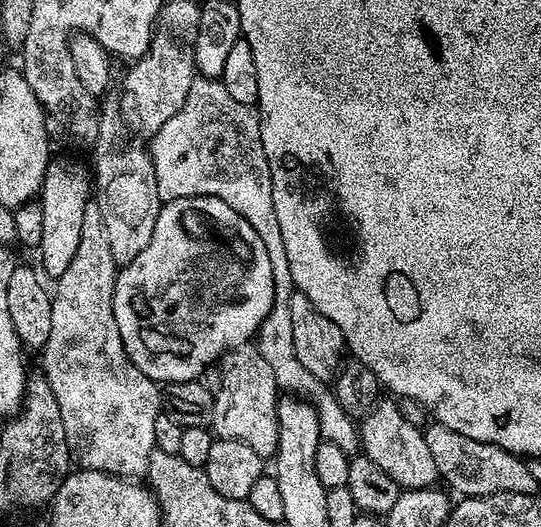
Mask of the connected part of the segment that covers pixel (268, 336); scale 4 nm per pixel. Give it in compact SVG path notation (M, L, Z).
M195 78L184 106L180 106L180 110L172 114L172 118L168 118L164 126L160 126L155 136L149 137L148 151L152 158L152 166L156 170L156 186L164 202L193 196L215 196L228 202L228 206L239 212L256 230L256 234L260 234L260 242L264 242L264 250L268 250L268 259L272 262L274 301L272 310L268 310L268 318L264 318L264 322L258 327L256 346L260 354L264 354L264 362L268 362L268 367L272 369L272 378L276 378L279 389L283 393L305 398L313 404L320 422L322 439L340 446L340 450L348 454L357 453L360 448L359 425L340 406L340 402L334 396L333 387L325 380L318 380L316 374L308 374L300 358L296 358L296 345L292 342L292 310L288 310L290 296L296 289L292 282L292 270L288 270L288 254L284 254L284 237L280 234L280 222L276 222L276 206L272 206L270 171L264 154L264 142L260 142L257 111L251 105L236 102L236 98L228 95L228 90L224 90L221 79Z

